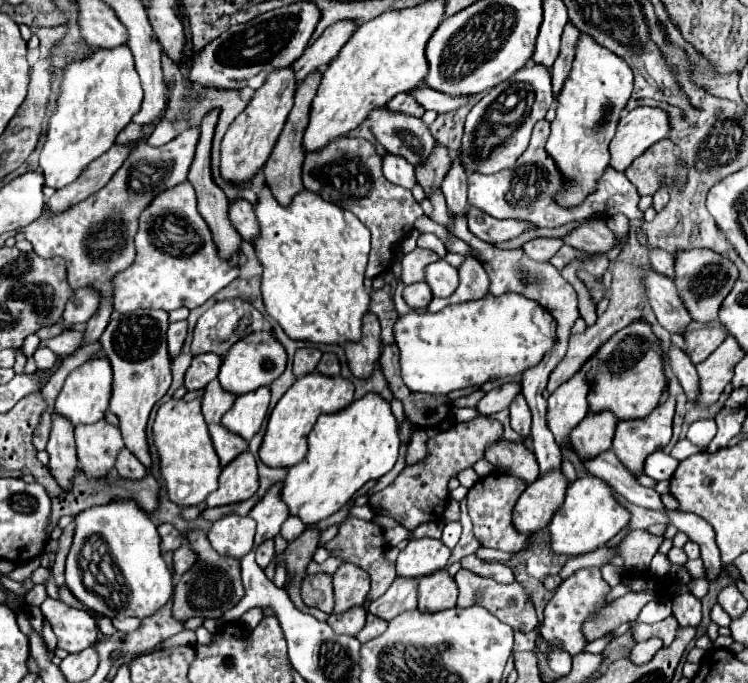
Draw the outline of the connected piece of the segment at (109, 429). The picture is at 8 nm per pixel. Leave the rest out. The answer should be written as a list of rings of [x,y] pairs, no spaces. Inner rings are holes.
[[[105,418],[93,426],[77,426],[75,442],[79,466],[91,478],[107,476],[107,472],[115,466],[117,452],[125,446],[119,428],[109,424]]]

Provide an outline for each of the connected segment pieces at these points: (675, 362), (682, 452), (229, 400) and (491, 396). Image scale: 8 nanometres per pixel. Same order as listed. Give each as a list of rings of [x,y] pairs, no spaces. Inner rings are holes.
[[[671,344],[671,348],[669,348],[669,366],[671,366],[673,374],[679,378],[683,390],[687,392],[687,400],[693,402],[697,398],[697,392],[699,392],[699,388],[697,388],[699,378],[697,378],[695,366],[689,360],[689,356],[675,344]]]
[[[683,438],[683,440],[679,440],[679,442],[673,446],[671,456],[677,458],[677,460],[685,460],[687,456],[691,456],[691,454],[695,454],[695,452],[699,452],[699,448],[693,446],[687,438]]]
[[[213,380],[207,384],[205,388],[205,394],[201,398],[201,410],[203,410],[203,416],[205,416],[205,422],[207,424],[219,424],[223,414],[233,406],[235,398],[231,394],[227,394],[221,386],[219,386],[219,380]]]
[[[507,382],[503,386],[497,386],[483,396],[483,400],[477,404],[477,410],[483,416],[491,416],[495,412],[501,412],[501,410],[509,408],[509,404],[513,402],[513,398],[519,392],[521,392],[521,382]]]

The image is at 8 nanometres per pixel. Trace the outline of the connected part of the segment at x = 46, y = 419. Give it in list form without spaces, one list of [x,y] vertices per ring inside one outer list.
[[[47,410],[45,414],[41,414],[41,422],[39,422],[37,430],[33,432],[33,446],[37,450],[45,450],[47,440],[49,440],[49,428],[51,428],[51,414]]]

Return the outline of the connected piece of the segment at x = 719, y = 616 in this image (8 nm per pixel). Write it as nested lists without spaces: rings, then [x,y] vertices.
[[[718,603],[712,608],[710,617],[719,627],[729,627],[731,623],[731,618]]]

